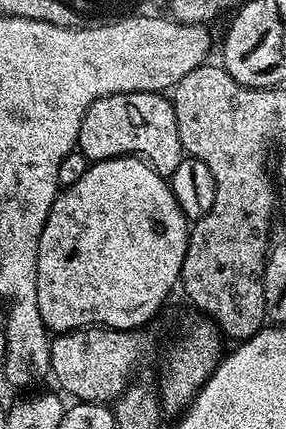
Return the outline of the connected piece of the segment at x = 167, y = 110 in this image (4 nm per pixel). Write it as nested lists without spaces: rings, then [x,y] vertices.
[[[131,92],[103,96],[87,108],[79,128],[76,149],[90,163],[101,162],[104,158],[136,156],[148,162],[157,174],[173,174],[183,157],[173,103],[164,93]]]

